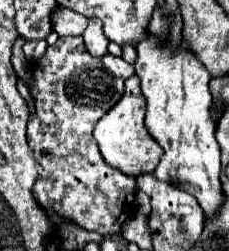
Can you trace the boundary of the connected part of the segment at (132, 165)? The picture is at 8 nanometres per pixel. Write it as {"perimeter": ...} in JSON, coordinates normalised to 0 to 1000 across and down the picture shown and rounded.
{"perimeter":[[[576,299],[550,323],[550,363],[533,394],[410,506],[410,554],[428,562],[437,610],[463,633],[463,649],[585,705],[629,681],[672,681],[707,625],[699,578],[655,546],[646,514],[629,506],[629,458],[638,458],[638,394],[611,363],[603,307]]]}

